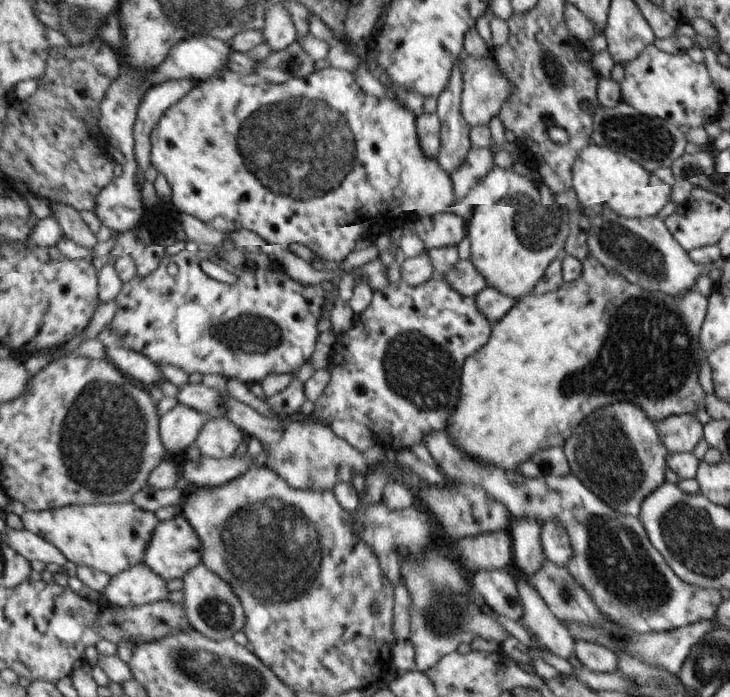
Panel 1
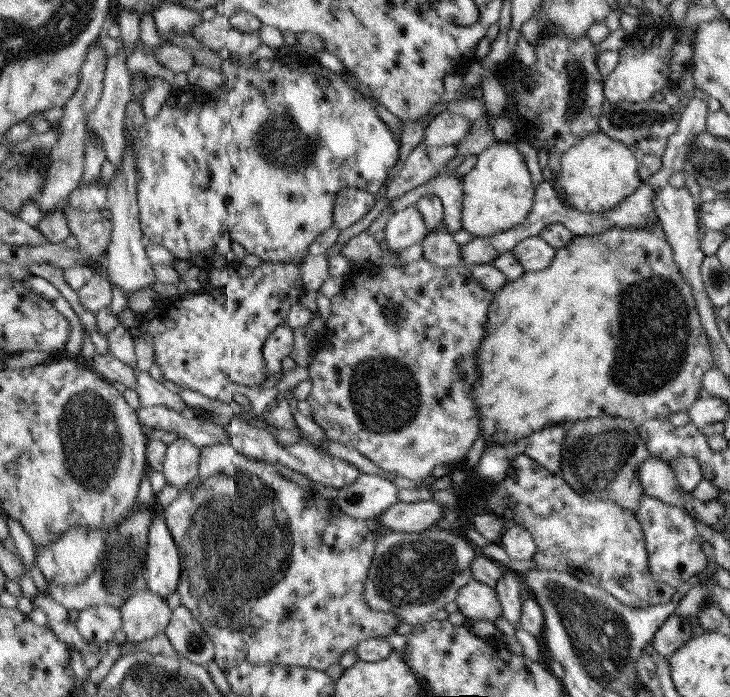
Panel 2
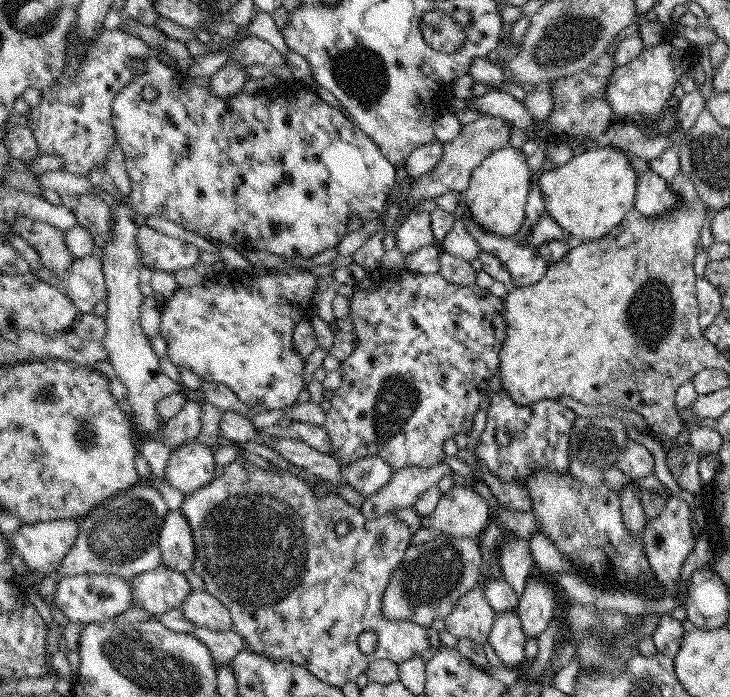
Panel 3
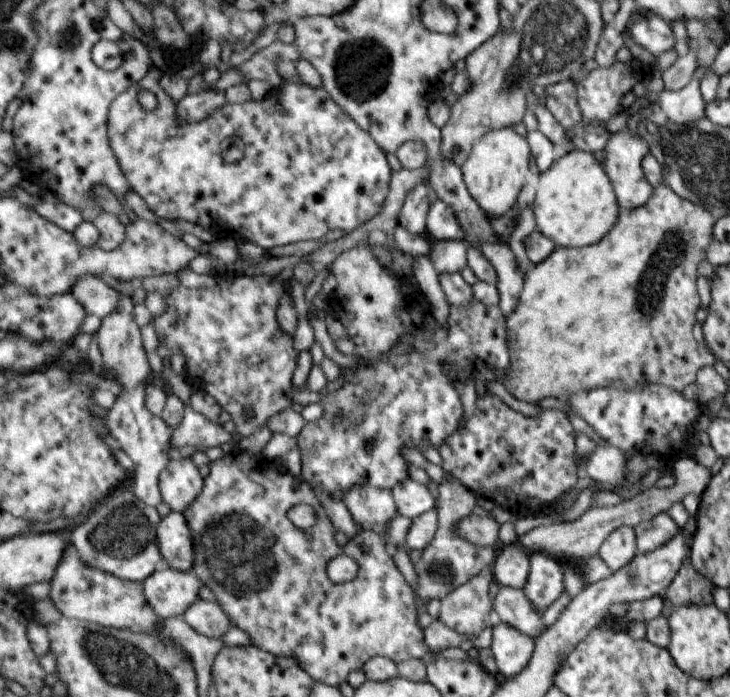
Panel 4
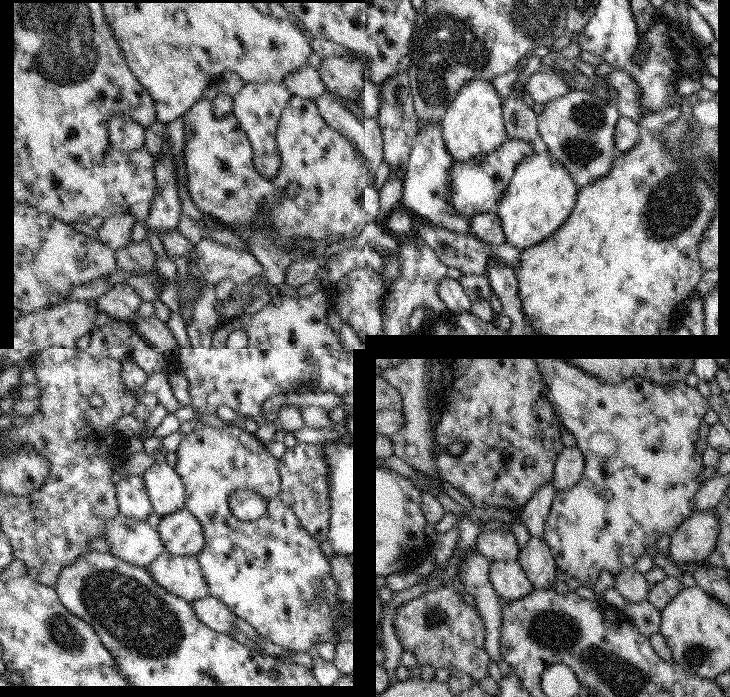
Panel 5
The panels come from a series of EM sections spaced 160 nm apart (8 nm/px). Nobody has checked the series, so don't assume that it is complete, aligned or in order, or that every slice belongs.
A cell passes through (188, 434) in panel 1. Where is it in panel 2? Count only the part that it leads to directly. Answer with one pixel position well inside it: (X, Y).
(163, 419)

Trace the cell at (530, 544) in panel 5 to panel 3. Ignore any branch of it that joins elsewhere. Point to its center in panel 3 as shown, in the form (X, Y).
(537, 604)

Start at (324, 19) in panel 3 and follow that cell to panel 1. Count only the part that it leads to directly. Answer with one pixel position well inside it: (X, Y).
(421, 36)

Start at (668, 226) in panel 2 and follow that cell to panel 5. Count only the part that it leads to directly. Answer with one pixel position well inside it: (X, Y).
(578, 129)

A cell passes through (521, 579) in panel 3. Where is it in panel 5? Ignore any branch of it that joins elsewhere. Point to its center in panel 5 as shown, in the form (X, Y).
(509, 577)

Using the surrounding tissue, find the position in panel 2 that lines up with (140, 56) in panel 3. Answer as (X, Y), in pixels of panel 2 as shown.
(136, 75)

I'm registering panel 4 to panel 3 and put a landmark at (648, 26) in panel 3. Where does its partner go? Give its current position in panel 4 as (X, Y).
(628, 38)

